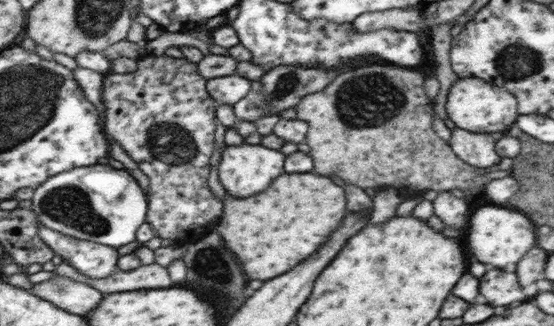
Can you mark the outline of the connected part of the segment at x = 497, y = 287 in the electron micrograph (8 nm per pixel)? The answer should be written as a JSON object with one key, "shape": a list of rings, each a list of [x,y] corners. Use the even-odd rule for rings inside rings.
{"shape":[[[487,270],[479,278],[479,294],[485,298],[489,306],[505,306],[511,302],[525,300],[521,286],[515,280],[513,272],[503,270]]]}

